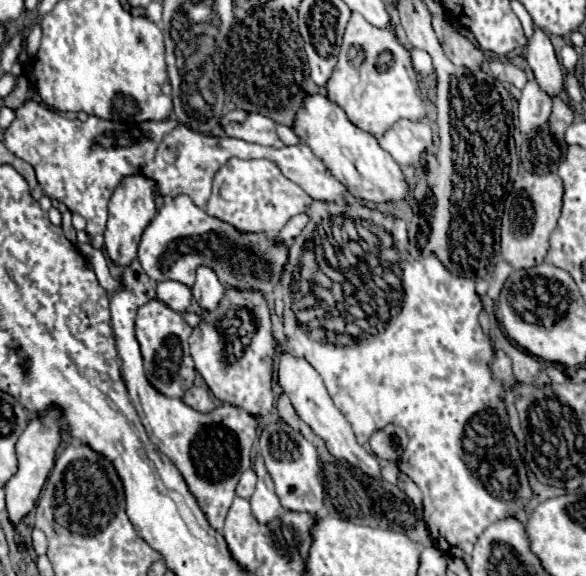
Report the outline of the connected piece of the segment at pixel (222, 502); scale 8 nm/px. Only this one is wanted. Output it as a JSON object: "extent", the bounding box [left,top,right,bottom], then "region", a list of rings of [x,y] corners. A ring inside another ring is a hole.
{"extent":[110,261,260,529],"region":[[[132,261],[124,267],[122,273],[122,289],[114,291],[110,297],[110,313],[112,313],[112,331],[116,337],[118,355],[122,359],[122,375],[130,393],[130,399],[136,407],[136,413],[142,419],[142,425],[150,437],[150,441],[172,459],[182,477],[186,479],[190,491],[198,499],[204,509],[210,525],[214,529],[222,529],[224,517],[236,497],[236,485],[240,475],[252,467],[252,447],[258,439],[260,419],[242,407],[236,405],[218,405],[210,413],[200,413],[188,407],[182,399],[172,399],[162,395],[158,389],[150,385],[144,375],[140,345],[136,341],[136,311],[144,303],[156,299],[156,289],[148,275],[142,271],[138,261]]]}

